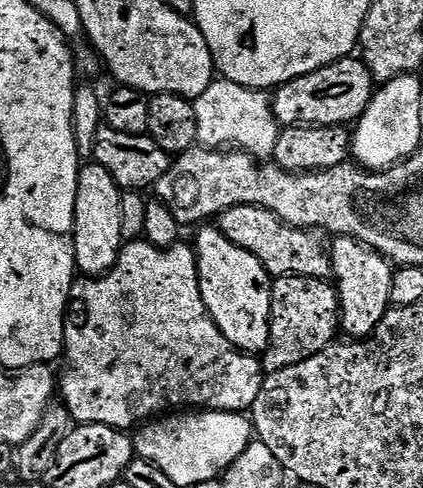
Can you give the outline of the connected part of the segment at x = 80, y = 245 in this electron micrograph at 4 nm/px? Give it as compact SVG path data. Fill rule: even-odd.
M95 164L81 165L72 229L76 268L81 275L107 274L110 267L118 260L126 242L122 236L121 197L122 191L119 184L114 180L114 176L110 176L110 172L106 172L106 168Z

